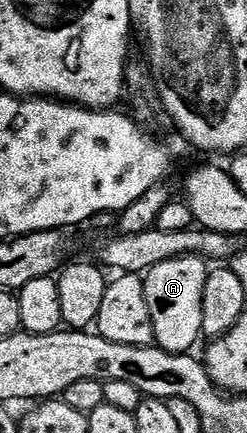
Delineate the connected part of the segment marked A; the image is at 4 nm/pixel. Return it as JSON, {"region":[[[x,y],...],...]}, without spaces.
{"region":[[[196,255],[169,259],[145,272],[148,310],[152,313],[154,343],[173,355],[193,352],[194,342],[202,335],[202,298],[208,270],[207,260]]]}

